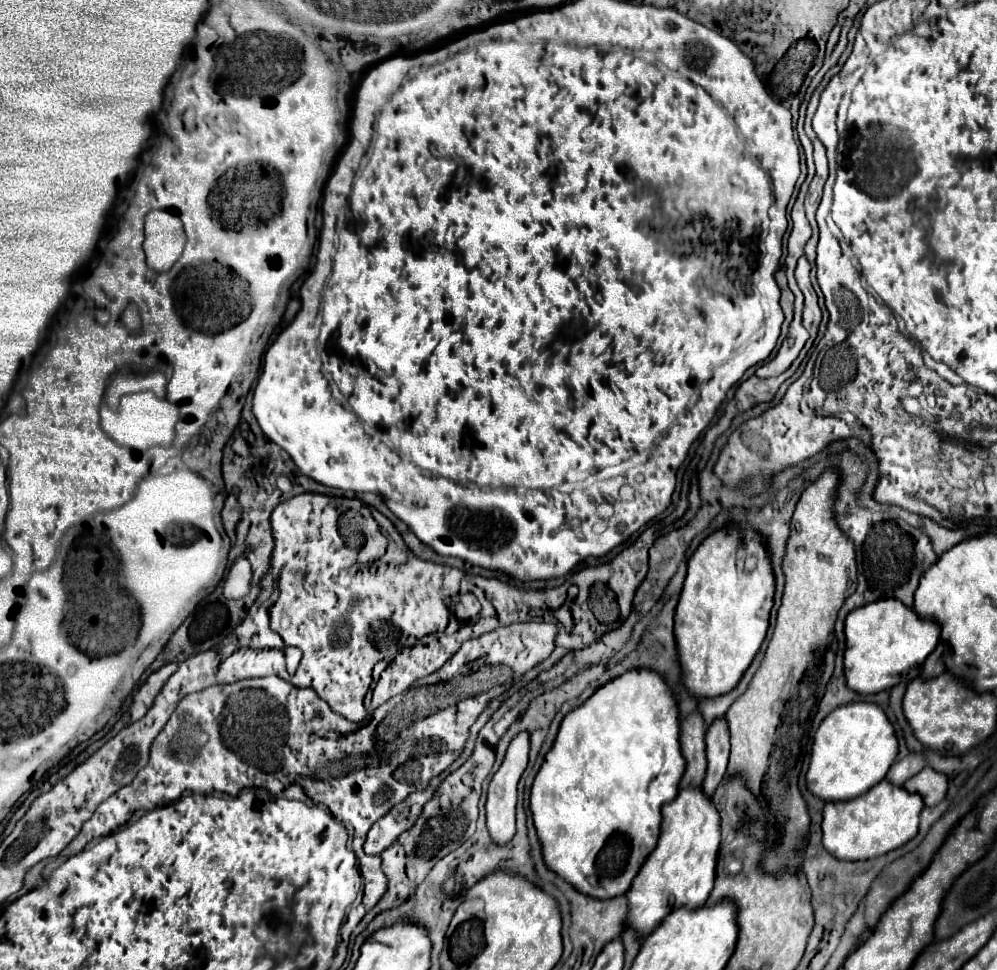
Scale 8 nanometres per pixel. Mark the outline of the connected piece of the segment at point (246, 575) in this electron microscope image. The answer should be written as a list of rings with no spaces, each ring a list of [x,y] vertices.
[[[242,557],[232,565],[232,569],[228,573],[228,579],[224,583],[224,597],[226,599],[246,597],[250,593],[250,583],[252,583],[252,567]]]

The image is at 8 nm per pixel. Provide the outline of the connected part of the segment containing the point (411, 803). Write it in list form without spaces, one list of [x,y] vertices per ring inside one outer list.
[[[436,777],[424,793],[416,793],[416,795],[408,797],[402,805],[394,807],[384,819],[376,821],[372,825],[372,829],[368,831],[364,851],[368,855],[380,855],[384,849],[388,849],[398,839],[400,833],[408,831],[418,821],[424,803],[432,797],[432,793],[440,787],[440,783],[442,783],[442,779]]]

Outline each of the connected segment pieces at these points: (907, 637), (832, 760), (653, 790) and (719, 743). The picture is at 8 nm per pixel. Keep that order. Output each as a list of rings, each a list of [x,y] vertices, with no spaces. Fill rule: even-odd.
[[[882,599],[880,603],[870,603],[860,609],[854,609],[848,613],[844,623],[844,635],[846,635],[846,651],[844,651],[844,677],[846,685],[862,695],[874,695],[886,689],[892,689],[898,685],[904,677],[904,673],[912,671],[914,667],[920,667],[924,659],[936,649],[940,643],[940,629],[934,621],[920,619],[916,613],[902,603],[896,603],[894,599]]]
[[[848,703],[834,709],[818,727],[812,745],[806,787],[824,803],[850,801],[880,783],[898,753],[894,727],[874,703]]]
[[[628,671],[628,673],[612,679],[610,683],[600,687],[584,705],[580,705],[578,709],[570,711],[564,717],[564,721],[558,729],[558,735],[556,735],[556,741],[554,741],[550,753],[544,757],[544,763],[532,783],[530,811],[534,817],[534,827],[538,829],[538,839],[542,845],[544,863],[548,865],[550,871],[554,871],[566,883],[574,885],[576,891],[590,895],[594,899],[614,899],[614,897],[620,897],[628,891],[628,887],[630,887],[634,875],[638,873],[638,869],[642,867],[644,859],[656,847],[656,839],[660,835],[658,831],[660,831],[662,807],[666,803],[674,801],[678,795],[678,783],[680,783],[680,775],[684,771],[684,759],[680,755],[678,731],[680,731],[680,721],[678,721],[678,709],[676,709],[674,697],[672,697],[668,685],[664,683],[664,679],[660,679],[660,675],[652,675],[652,671]]]
[[[716,719],[708,729],[706,729],[706,757],[708,757],[708,769],[706,769],[706,779],[702,783],[704,795],[708,799],[714,797],[716,787],[722,783],[728,767],[728,753],[730,753],[730,743],[728,743],[728,725],[724,719]]]

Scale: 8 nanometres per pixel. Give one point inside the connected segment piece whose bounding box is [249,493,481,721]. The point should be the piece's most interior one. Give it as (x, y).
(340, 621)

